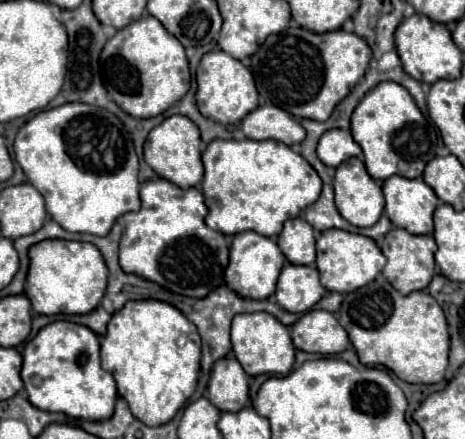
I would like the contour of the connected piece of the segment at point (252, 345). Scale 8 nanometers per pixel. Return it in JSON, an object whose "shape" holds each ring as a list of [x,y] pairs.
{"shape":[[[251,312],[251,314],[237,314],[231,324],[231,342],[233,342],[233,356],[241,362],[249,376],[257,374],[289,374],[295,362],[295,348],[289,336],[289,328],[283,326],[275,316],[269,312]]]}

